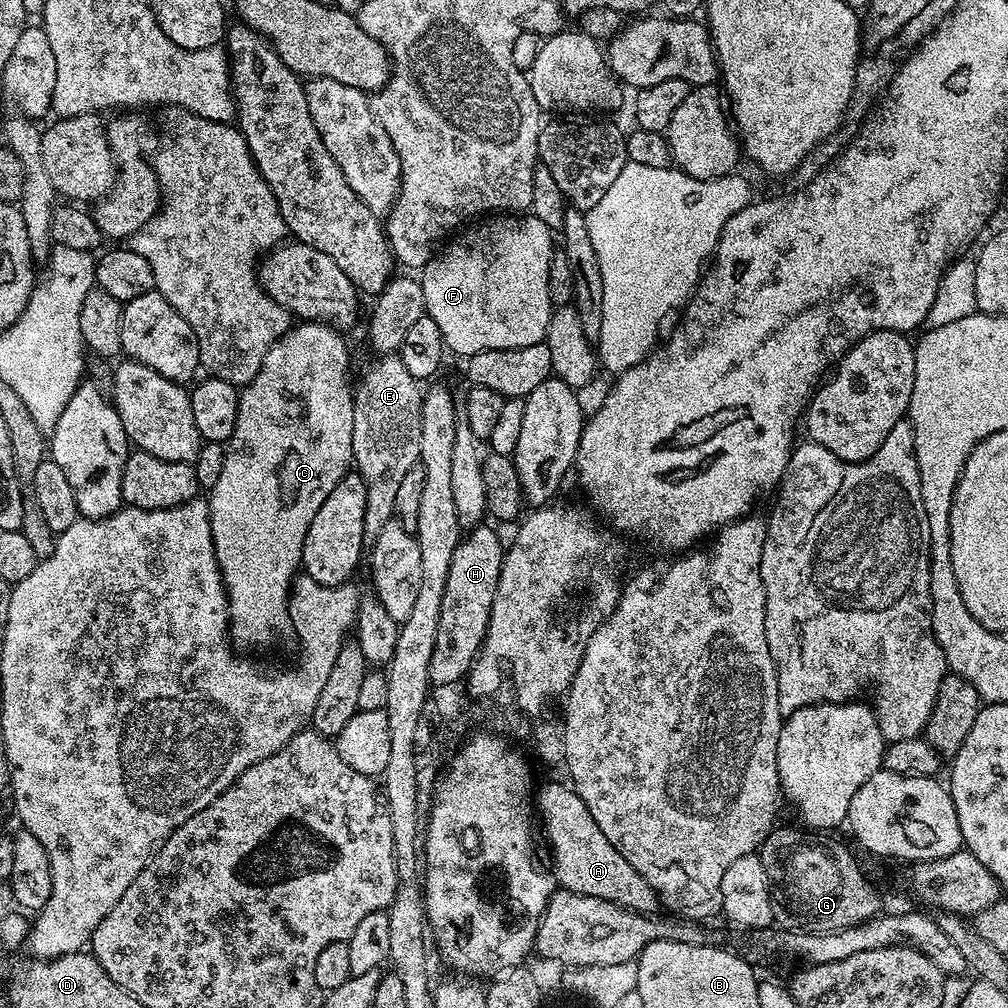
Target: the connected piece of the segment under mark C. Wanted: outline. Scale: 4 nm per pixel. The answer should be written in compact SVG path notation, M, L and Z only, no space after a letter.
M300 322L289 328L283 340L266 354L260 372L250 383L243 385L238 402L238 422L234 422L234 434L226 442L225 465L222 466L221 477L207 493L210 510L210 530L212 541L216 547L216 561L220 567L220 580L224 583L224 592L228 595L228 623L230 636L237 645L244 648L260 648L263 644L272 644L290 628L288 619L288 598L292 590L292 581L301 571L300 555L306 542L306 530L310 530L310 522L314 522L314 514L318 514L318 506L326 502L330 490L338 486L338 482L353 467L352 439L354 438L354 395L353 385L348 385L348 348L339 331L330 324L319 322Z

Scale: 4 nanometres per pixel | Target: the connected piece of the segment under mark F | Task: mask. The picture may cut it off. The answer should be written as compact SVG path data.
M531 214L488 218L480 223L484 222L470 229L465 236L458 237L453 244L445 243L418 272L422 298L426 298L424 311L434 318L434 322L438 322L445 349L449 353L457 352L461 358L473 356L482 350L514 350L544 343L554 311L550 289L546 286L554 251L553 229L548 228L546 222L538 222L538 218Z

